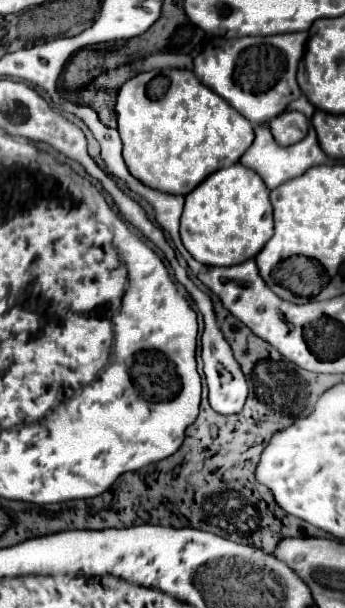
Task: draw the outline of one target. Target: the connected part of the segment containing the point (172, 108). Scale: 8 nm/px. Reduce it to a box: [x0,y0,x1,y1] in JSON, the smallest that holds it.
[117,69,253,195]

